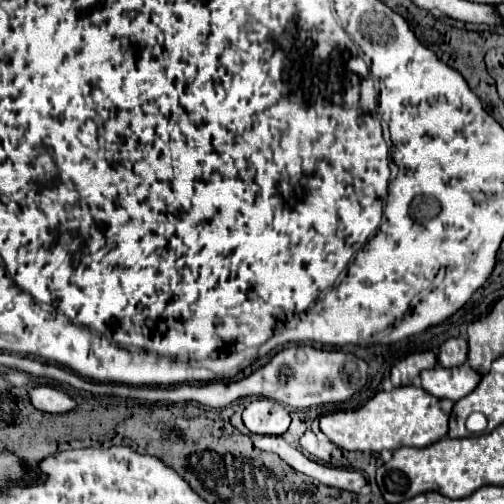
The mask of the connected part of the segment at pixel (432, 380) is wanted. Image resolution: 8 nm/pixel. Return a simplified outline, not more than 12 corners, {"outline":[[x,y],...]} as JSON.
{"outline":[[468,363],[420,373],[422,389],[458,401],[482,377]]}

